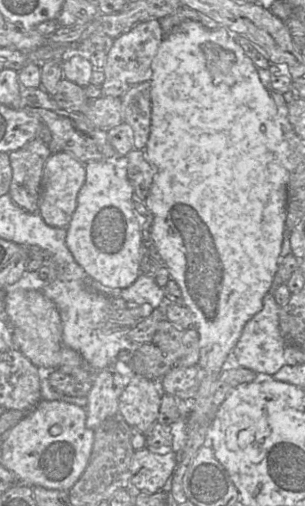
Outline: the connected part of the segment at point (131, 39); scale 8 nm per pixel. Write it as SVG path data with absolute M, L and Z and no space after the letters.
M154 19L140 23L114 39L106 53L107 59L103 68L105 79L101 85L102 96L121 97L132 86L151 81L152 61L164 38L165 34L159 20Z

